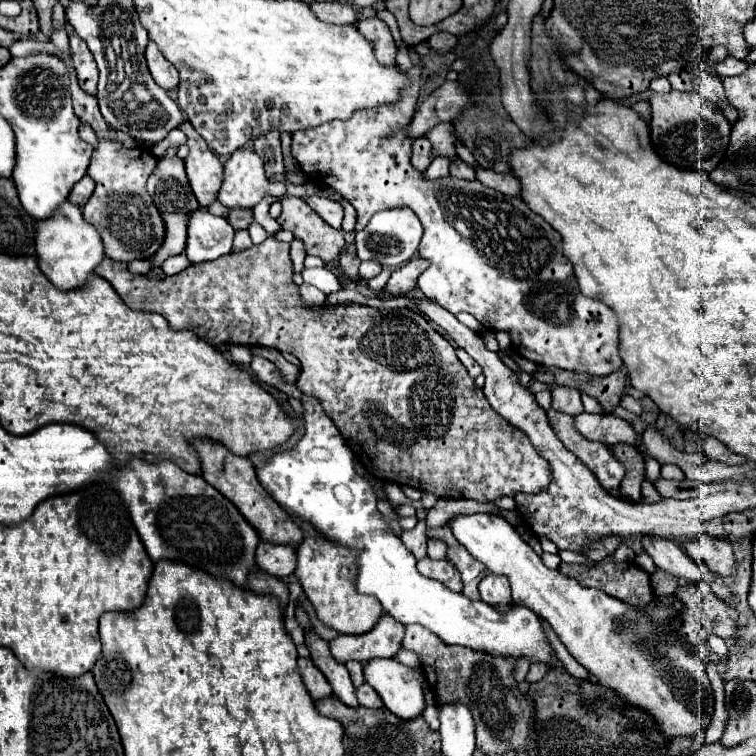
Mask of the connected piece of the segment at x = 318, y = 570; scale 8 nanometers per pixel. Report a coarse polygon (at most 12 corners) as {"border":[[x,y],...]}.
{"border":[[323,536],[297,548],[317,618],[369,632],[383,606],[355,590],[355,554]]}

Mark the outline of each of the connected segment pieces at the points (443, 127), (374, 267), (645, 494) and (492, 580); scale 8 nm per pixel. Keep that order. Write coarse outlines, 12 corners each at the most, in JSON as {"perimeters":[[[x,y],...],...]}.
{"perimeters":[[[451,124],[427,132],[433,158],[457,160]],[[375,260],[361,262],[359,274],[371,280],[381,272],[381,264]],[[653,484],[641,485],[642,501],[656,503],[662,499]],[[493,572],[479,584],[487,604],[509,604],[509,578]]]}

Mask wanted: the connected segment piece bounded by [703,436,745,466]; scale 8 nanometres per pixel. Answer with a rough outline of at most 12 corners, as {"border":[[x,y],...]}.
{"border":[[705,438],[703,452],[709,460],[729,466],[745,458],[733,454],[717,438]]}

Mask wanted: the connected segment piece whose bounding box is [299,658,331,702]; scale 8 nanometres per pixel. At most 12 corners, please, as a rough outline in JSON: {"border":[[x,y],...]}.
{"border":[[299,658],[299,672],[311,698],[325,700],[331,686],[309,658]]}

